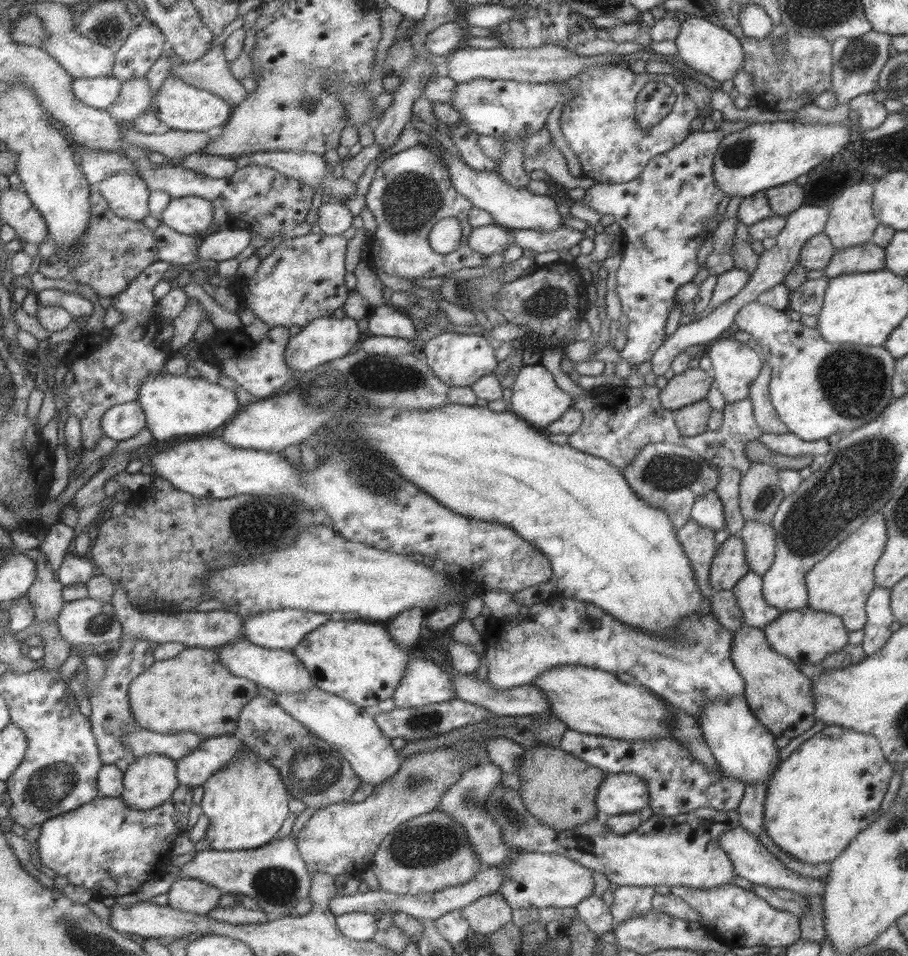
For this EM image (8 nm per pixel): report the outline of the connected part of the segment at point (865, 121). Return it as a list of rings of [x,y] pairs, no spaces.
[[[874,91],[858,94],[855,98],[848,100],[848,105],[857,126],[865,130],[877,128],[887,116],[882,103],[875,99]]]

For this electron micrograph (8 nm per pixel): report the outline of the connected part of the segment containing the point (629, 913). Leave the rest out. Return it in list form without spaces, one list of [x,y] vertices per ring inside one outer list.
[[[618,886],[612,892],[613,901],[608,906],[614,923],[639,916],[652,908],[652,886]]]

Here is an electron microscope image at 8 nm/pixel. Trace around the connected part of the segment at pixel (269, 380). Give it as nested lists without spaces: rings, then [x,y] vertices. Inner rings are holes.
[[[283,326],[269,328],[265,339],[261,341],[252,341],[241,328],[217,330],[206,343],[197,346],[200,347],[202,360],[217,365],[227,378],[233,379],[249,394],[262,399],[277,395],[281,386],[294,374],[294,371],[283,362],[284,348],[289,337],[287,329]]]

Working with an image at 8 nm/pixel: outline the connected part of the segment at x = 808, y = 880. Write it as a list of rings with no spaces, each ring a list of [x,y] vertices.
[[[739,825],[722,832],[720,838],[717,839],[717,846],[726,854],[734,874],[745,878],[753,885],[786,888],[799,893],[801,896],[816,894],[821,897],[823,894],[823,877],[813,878],[787,871],[783,864],[759,843],[754,834]]]

